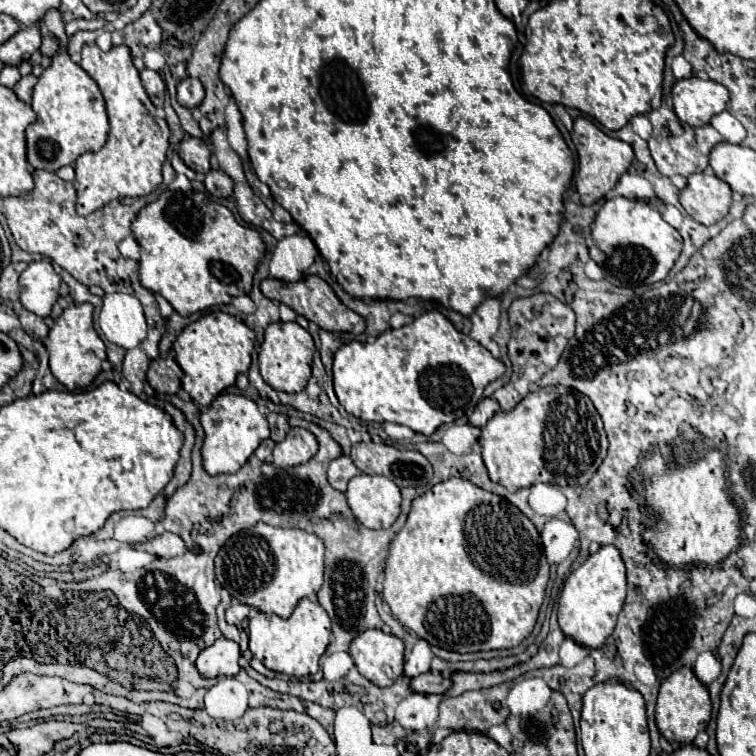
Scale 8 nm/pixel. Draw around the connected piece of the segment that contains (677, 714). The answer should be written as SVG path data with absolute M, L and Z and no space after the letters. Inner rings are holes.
M678 668L672 672L660 686L658 704L656 704L656 724L660 734L668 742L676 744L692 744L696 734L706 728L712 714L712 702L708 688L698 680L692 668Z

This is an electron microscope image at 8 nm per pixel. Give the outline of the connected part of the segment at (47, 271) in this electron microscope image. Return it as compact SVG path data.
M48 260L30 262L20 274L20 302L26 310L36 316L48 316L52 304L58 298L58 288L62 284L60 274L52 268Z

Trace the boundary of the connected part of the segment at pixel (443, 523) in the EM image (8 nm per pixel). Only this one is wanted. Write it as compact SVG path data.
M450 478L434 484L412 502L408 520L396 534L386 558L384 602L402 626L432 646L454 652L512 648L534 630L546 594L548 568L540 534L528 516L470 480Z

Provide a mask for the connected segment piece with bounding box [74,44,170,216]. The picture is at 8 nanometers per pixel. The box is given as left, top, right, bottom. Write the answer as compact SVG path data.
M84 44L80 54L80 66L100 86L110 118L110 132L102 150L94 154L82 154L74 164L78 182L76 212L80 216L88 216L112 200L120 200L124 196L146 196L162 182L160 168L168 154L170 128L166 120L156 114L156 108L142 86L140 74L134 68L132 52L128 46L112 46L108 52L104 52L96 48L96 44Z

